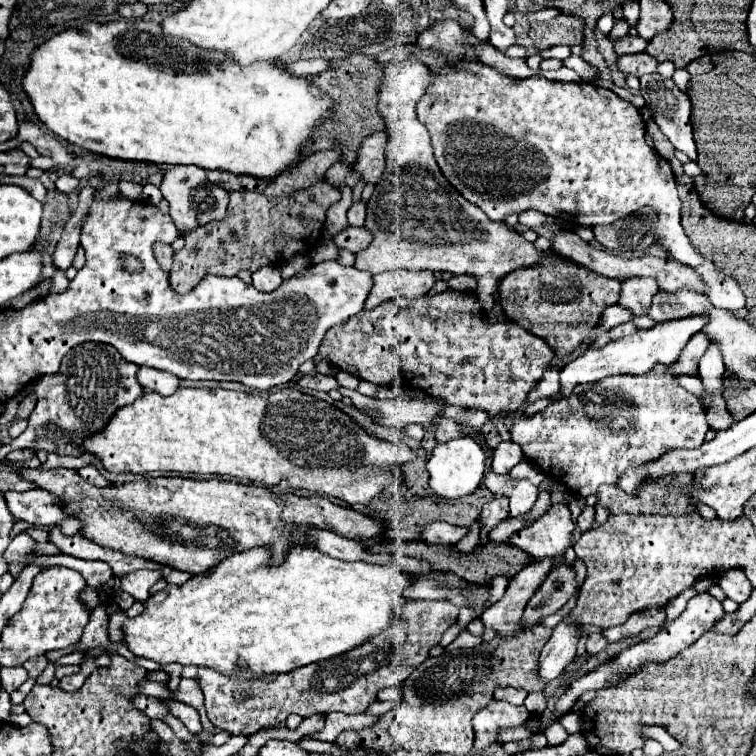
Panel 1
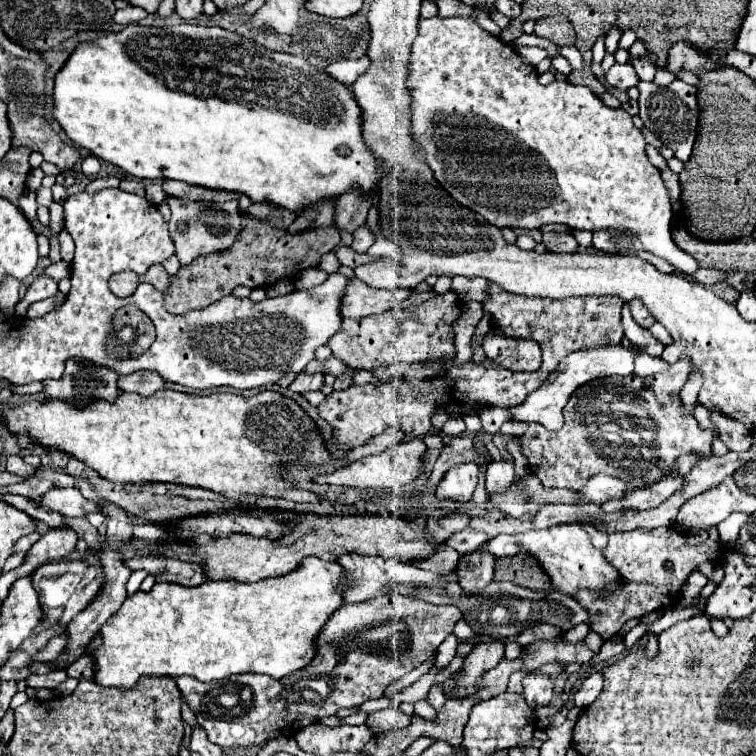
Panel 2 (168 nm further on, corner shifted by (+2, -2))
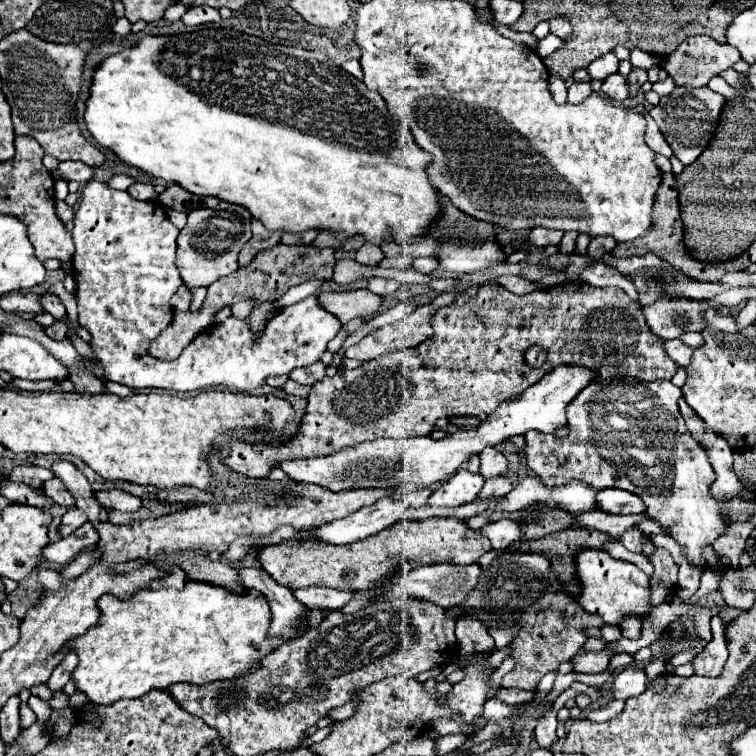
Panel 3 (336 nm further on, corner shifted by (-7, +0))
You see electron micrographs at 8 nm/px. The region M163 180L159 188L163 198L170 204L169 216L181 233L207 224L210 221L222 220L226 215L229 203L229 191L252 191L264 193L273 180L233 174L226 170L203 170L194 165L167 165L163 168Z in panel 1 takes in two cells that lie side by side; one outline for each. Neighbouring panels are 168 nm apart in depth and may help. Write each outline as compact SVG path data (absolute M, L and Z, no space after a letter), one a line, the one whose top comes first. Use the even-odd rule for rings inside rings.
M167 165L163 169L164 176L159 188L163 198L170 204L169 216L172 216L172 221L181 233L225 217L229 203L229 191L212 184L206 178L207 170L194 165Z
M209 170L206 178L227 191L252 191L264 193L273 180L250 176L249 174L233 174L226 170Z

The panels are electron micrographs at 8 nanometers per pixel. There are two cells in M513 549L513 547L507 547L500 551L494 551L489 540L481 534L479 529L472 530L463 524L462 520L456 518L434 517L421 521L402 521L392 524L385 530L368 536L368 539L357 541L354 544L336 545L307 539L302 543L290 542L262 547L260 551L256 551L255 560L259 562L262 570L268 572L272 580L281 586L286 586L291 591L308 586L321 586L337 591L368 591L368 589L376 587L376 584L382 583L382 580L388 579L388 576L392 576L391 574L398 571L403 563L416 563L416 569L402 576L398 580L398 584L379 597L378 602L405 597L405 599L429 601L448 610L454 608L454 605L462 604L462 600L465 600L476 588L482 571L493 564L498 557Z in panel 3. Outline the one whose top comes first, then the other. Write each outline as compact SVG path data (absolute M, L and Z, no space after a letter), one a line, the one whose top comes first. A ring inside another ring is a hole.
M427 518L392 524L354 544L336 545L307 539L302 543L284 543L262 547L255 560L271 579L291 591L321 586L337 591L368 591L392 576L403 563L417 566L435 563L472 564L492 546L480 530L472 530L456 518Z
M507 547L500 549L500 551L494 551L494 549L488 550L484 556L481 556L480 560L476 560L476 563L472 564L435 563L417 566L413 572L402 576L401 579L398 580L398 584L395 584L392 589L384 592L382 597L379 597L378 602L405 597L405 599L429 601L447 610L454 608L454 605L462 604L462 600L465 600L470 592L473 592L478 584L478 579L482 571L493 564L498 557L505 555L506 552L512 551L513 549L513 547Z

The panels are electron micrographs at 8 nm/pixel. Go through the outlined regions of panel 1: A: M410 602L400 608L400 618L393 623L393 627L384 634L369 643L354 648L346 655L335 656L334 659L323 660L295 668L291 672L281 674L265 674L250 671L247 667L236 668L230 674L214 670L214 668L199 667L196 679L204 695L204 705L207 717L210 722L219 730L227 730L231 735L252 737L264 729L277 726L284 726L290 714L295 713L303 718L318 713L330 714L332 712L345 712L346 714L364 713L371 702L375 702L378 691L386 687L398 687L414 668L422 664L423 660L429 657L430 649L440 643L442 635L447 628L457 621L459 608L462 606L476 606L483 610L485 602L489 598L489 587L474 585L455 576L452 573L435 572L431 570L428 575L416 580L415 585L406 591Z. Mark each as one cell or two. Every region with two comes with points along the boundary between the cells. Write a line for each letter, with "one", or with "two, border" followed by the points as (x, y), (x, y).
A: two, border (410, 600), (412, 598), (444, 598), (449, 599), (458, 608)

